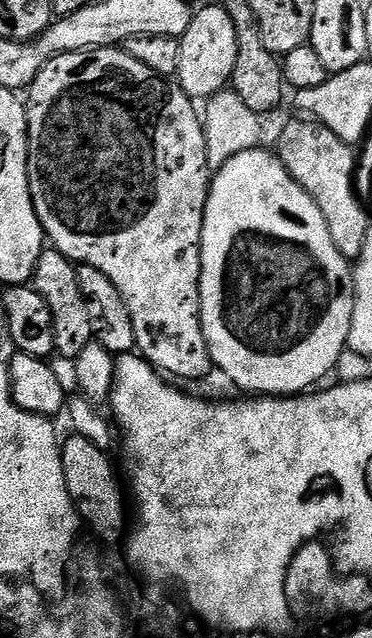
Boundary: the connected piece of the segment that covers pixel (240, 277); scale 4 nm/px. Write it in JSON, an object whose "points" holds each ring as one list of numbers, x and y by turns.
{"points":[[258,146,251,151,237,153,237,157,233,157,214,172,203,218,199,316,212,364,218,370,220,367,243,390,240,392,254,393,259,397,286,397,298,395,319,385,314,383,321,382,327,374,330,376,334,372,338,358,348,348,347,338,355,304,355,277,352,264,344,255,337,253,337,245,333,245,333,237,329,237,329,225,325,225,325,217,321,217,321,209,317,209,317,201,313,201,313,197,309,197,309,193,305,193,305,189,301,189,297,181,293,181,293,177,274,150,263,150,262,146]]}

